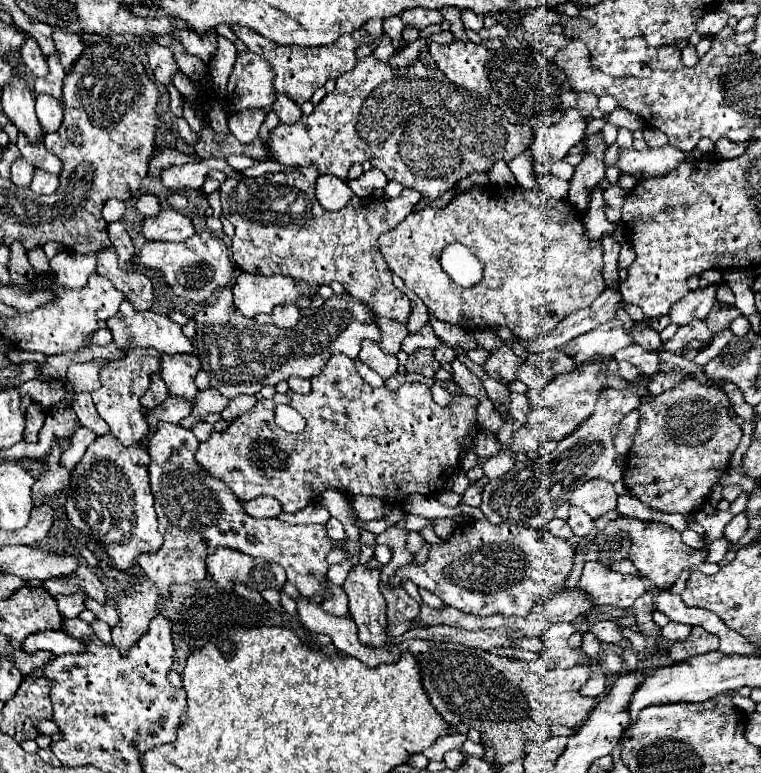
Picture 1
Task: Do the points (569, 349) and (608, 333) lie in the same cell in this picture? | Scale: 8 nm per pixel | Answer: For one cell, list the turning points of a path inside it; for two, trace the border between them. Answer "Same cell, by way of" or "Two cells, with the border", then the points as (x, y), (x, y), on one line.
Same cell, by way of (589, 344)

